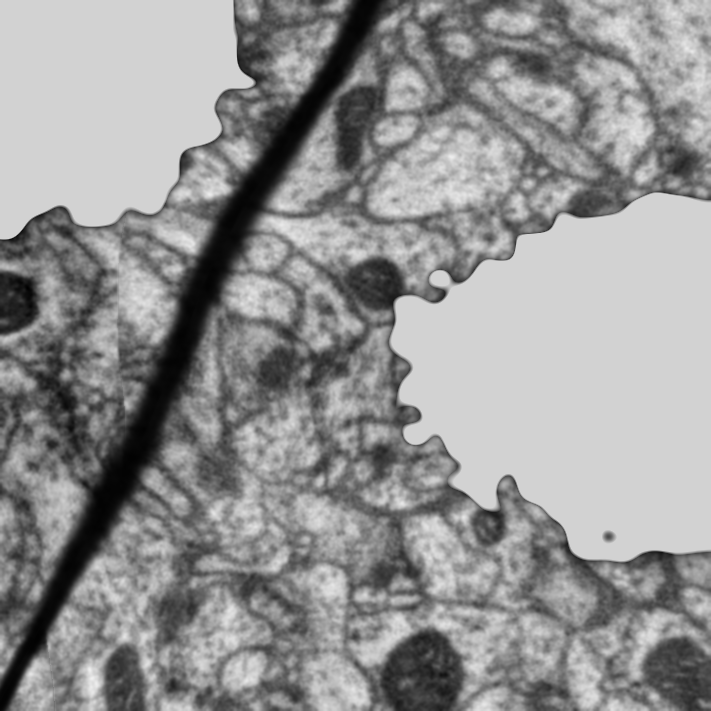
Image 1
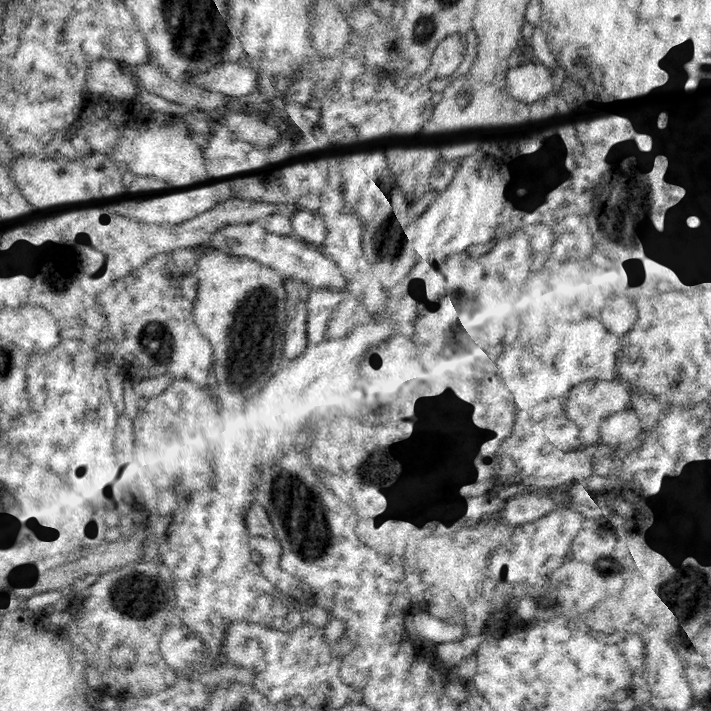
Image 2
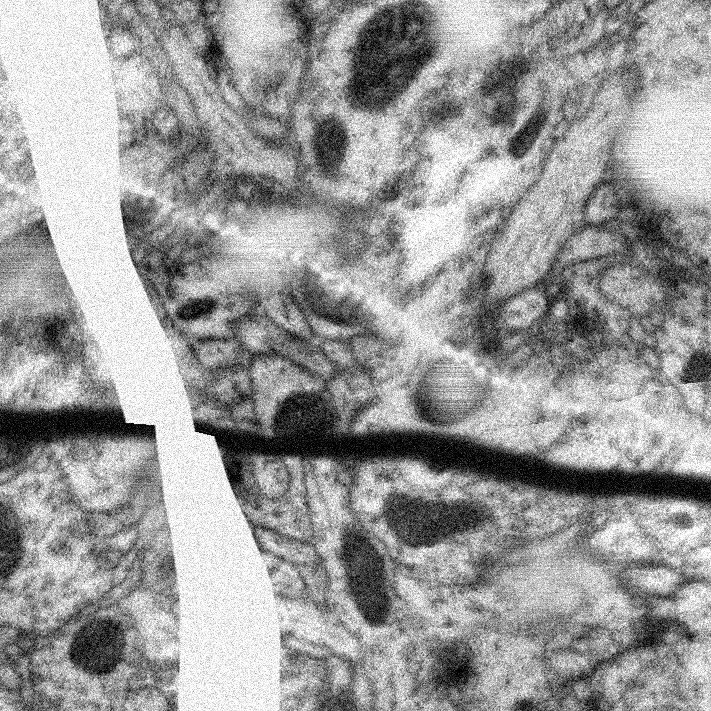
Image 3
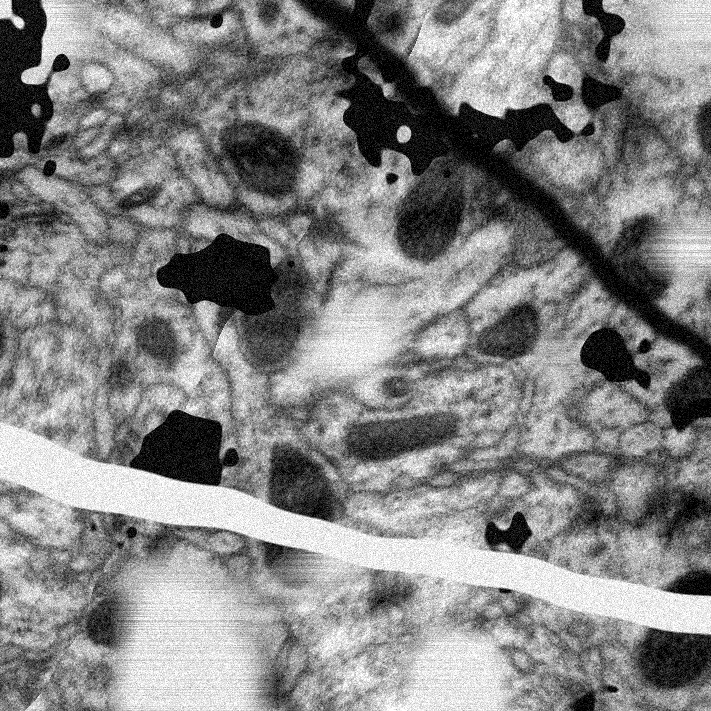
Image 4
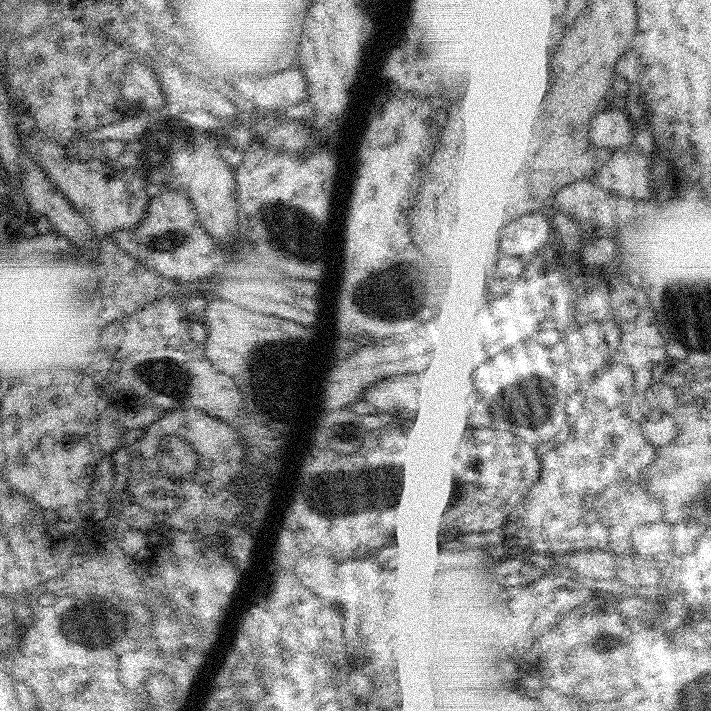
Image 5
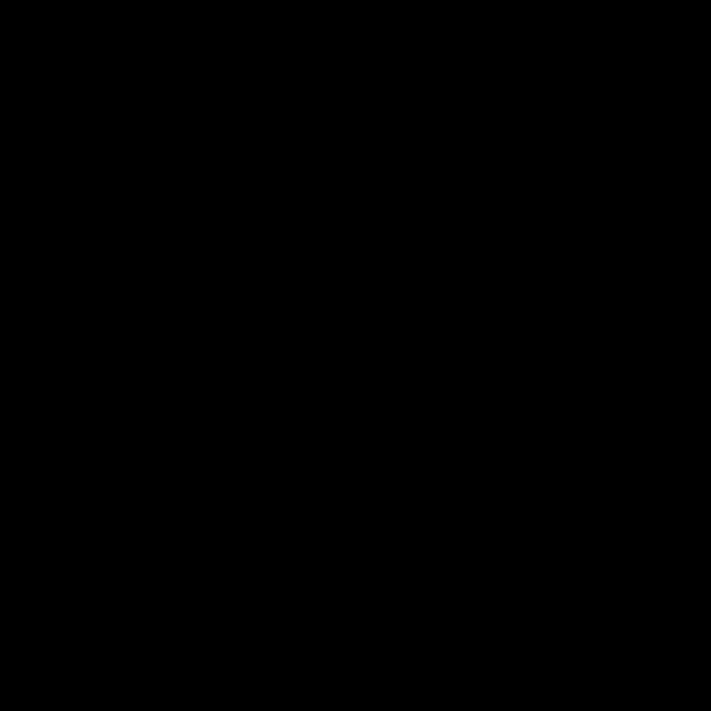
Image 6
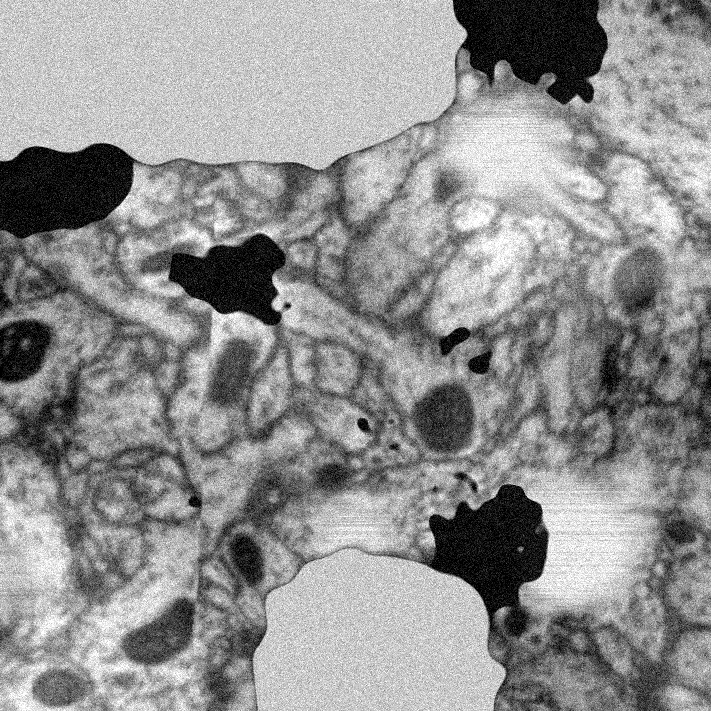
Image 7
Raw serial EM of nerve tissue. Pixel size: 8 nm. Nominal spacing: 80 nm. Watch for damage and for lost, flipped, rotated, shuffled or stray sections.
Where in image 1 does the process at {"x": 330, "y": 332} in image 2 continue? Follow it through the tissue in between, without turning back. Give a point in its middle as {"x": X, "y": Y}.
{"x": 265, "y": 251}

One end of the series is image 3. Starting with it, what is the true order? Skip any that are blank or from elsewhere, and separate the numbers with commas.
3, 4, 5, 2, 7, 1

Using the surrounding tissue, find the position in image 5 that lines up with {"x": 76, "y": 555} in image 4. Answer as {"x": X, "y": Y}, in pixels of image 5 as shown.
{"x": 70, "y": 518}

